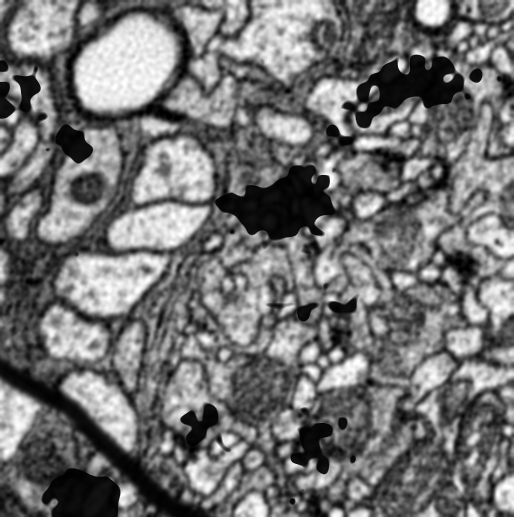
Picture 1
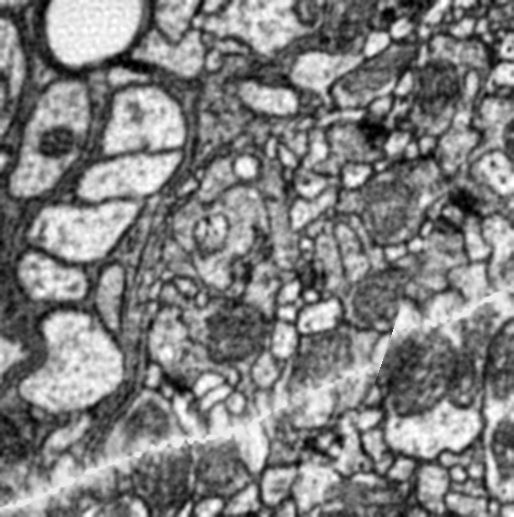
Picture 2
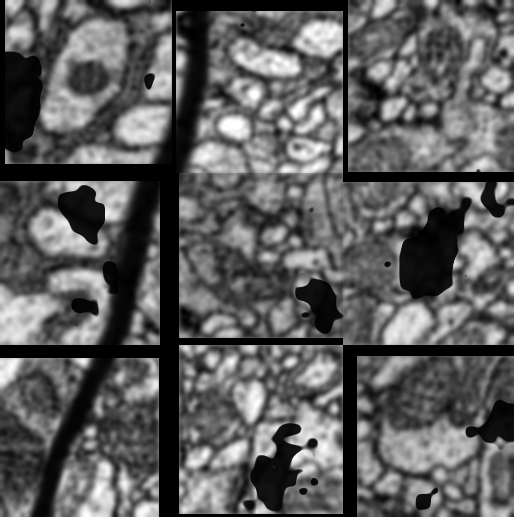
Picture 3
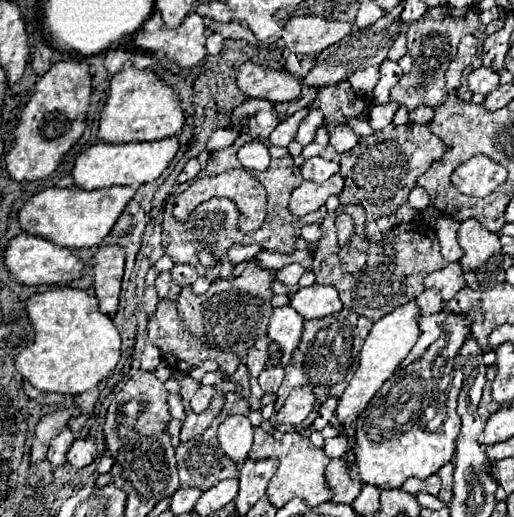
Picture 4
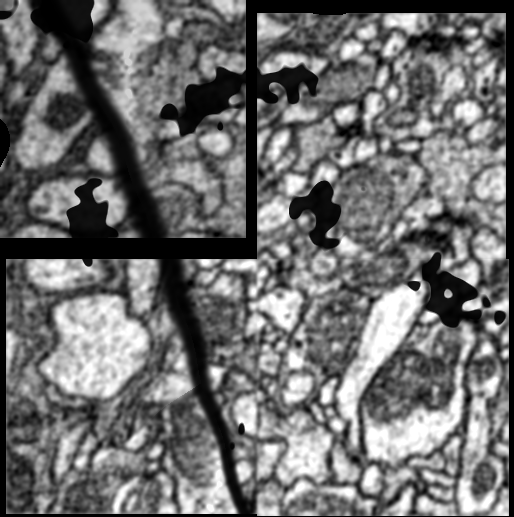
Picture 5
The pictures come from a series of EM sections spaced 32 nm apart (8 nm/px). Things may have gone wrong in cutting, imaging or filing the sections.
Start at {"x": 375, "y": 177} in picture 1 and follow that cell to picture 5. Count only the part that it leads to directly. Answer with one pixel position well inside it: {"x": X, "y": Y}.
{"x": 314, "y": 142}

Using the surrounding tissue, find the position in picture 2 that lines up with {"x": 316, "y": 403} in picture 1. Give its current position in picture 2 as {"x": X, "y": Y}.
{"x": 295, "y": 348}

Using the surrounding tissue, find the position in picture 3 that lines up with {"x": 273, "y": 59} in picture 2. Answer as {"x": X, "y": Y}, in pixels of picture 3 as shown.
{"x": 280, "y": 23}

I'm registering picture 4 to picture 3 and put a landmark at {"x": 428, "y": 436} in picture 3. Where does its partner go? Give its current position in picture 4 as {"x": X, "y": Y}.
{"x": 402, "y": 449}

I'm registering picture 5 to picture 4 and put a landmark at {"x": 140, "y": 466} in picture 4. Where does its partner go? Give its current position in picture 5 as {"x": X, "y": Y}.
{"x": 194, "y": 450}

